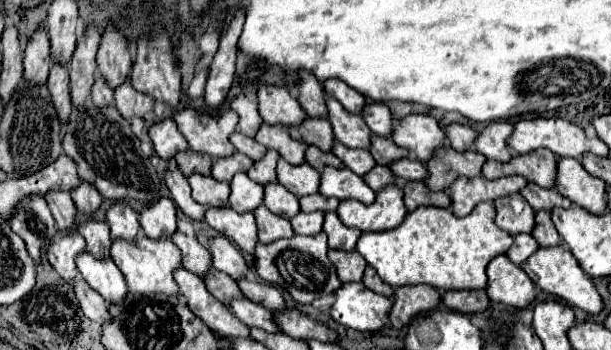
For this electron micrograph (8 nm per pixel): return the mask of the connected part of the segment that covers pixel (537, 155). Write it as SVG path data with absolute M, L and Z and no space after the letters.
M546 149L530 151L526 155L516 155L508 163L498 163L488 159L482 167L486 179L498 179L506 175L522 175L540 187L554 187L556 179L556 155Z

